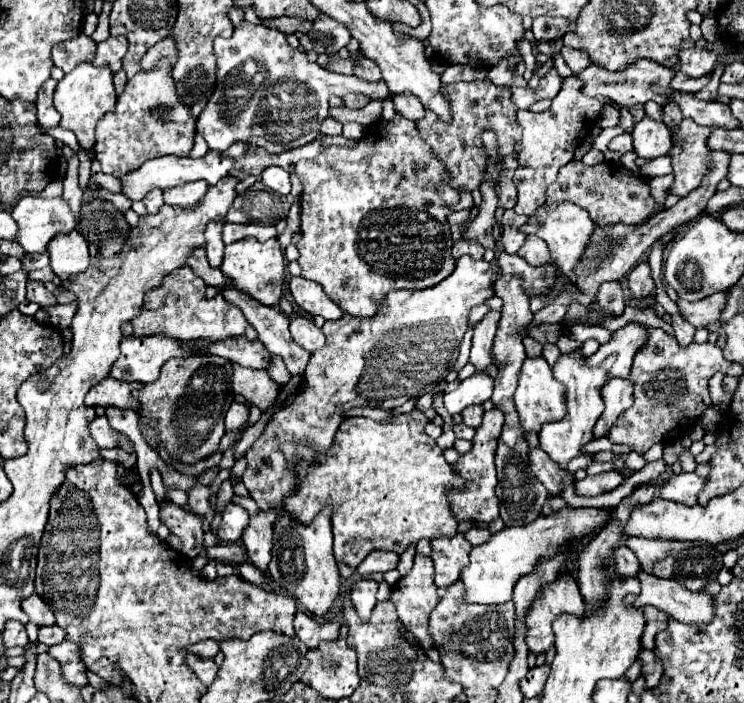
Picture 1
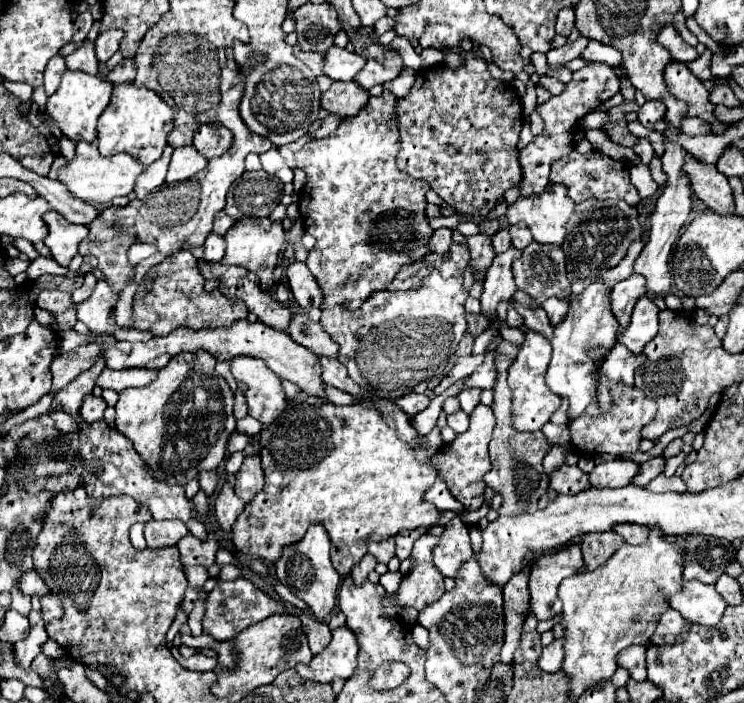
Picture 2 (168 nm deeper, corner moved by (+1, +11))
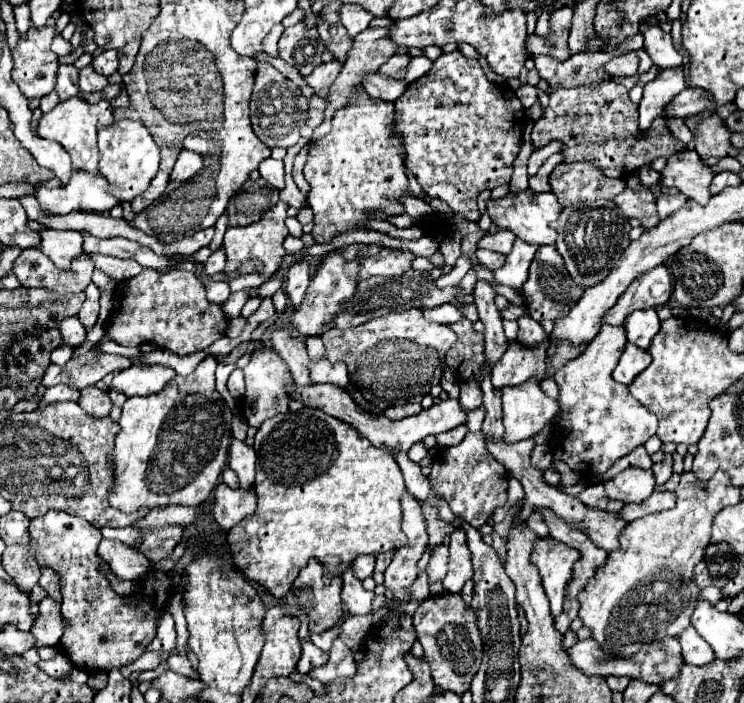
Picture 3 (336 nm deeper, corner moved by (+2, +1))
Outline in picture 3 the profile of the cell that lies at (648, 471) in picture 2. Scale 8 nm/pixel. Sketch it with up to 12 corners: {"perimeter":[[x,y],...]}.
{"perimeter":[[672,456],[652,464],[658,486],[666,484],[672,474]]}

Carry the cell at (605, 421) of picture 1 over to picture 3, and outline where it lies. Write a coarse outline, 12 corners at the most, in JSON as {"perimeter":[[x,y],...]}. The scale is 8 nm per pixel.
{"perimeter":[[626,344],[612,372],[620,384],[630,384],[652,358],[646,350]]}

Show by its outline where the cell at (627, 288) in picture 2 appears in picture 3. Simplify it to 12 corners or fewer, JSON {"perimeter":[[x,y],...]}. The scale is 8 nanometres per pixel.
{"perimeter":[[624,326],[562,366],[550,452],[604,474],[658,418],[612,380]]}

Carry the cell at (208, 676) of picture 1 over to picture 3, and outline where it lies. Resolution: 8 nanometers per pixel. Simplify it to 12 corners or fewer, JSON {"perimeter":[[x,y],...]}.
{"perimeter":[[180,654],[168,658],[168,668],[188,678],[198,678],[190,660]]}

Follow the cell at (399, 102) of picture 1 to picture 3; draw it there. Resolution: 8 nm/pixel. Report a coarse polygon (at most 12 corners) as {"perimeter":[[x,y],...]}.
{"perimeter":[[382,74],[364,78],[372,98],[394,102],[404,94],[406,82]]}

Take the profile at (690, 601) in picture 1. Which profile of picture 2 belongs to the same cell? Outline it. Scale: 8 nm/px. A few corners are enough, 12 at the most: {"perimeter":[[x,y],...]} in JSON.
{"perimeter":[[685,582],[669,606],[695,624],[715,628],[725,600],[715,586]]}

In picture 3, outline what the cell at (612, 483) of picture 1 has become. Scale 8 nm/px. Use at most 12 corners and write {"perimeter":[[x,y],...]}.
{"perimeter":[[626,468],[604,482],[606,496],[642,502],[654,492],[652,470]]}

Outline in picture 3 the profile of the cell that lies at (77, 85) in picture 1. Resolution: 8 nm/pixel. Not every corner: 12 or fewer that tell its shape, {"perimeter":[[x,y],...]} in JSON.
{"perimeter":[[80,96],[58,102],[36,134],[62,144],[72,168],[96,172],[96,130],[112,104]]}

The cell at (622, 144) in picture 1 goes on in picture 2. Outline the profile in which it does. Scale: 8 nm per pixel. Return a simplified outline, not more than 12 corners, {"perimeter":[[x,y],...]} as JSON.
{"perimeter":[[639,138],[633,146],[643,164],[649,164],[655,156],[649,140]]}

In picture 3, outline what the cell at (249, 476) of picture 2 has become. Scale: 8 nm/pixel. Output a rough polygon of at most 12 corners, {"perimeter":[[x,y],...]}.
{"perimeter":[[232,440],[228,466],[244,490],[254,488],[256,454],[242,440]]}

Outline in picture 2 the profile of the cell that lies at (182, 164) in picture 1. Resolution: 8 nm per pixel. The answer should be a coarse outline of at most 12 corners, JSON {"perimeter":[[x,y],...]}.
{"perimeter":[[77,142],[57,180],[73,198],[105,204],[133,192],[145,168]]}

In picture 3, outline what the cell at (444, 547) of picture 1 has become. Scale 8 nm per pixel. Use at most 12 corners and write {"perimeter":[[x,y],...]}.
{"perimeter":[[462,530],[450,534],[446,592],[460,592],[472,578],[470,550]]}

